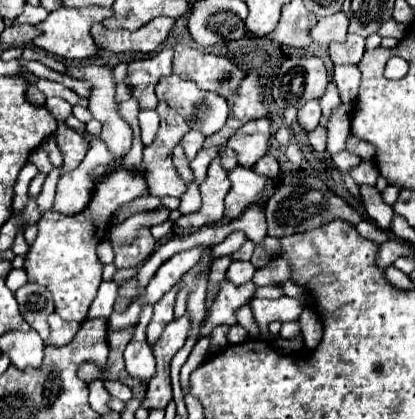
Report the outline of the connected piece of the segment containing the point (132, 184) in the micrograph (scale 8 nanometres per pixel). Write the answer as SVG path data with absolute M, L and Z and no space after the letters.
M115 168L107 176L97 180L91 202L81 214L67 216L59 212L45 212L37 222L39 232L25 256L25 272L31 282L45 286L53 294L55 312L63 320L85 320L103 274L103 264L97 258L97 244L107 236L111 216L117 212L117 208L139 196L149 196L145 174L139 170Z

